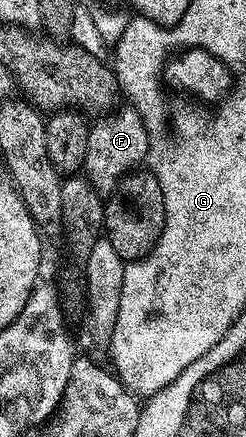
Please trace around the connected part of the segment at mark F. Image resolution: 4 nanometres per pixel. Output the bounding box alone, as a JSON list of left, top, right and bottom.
[82,107,151,195]

